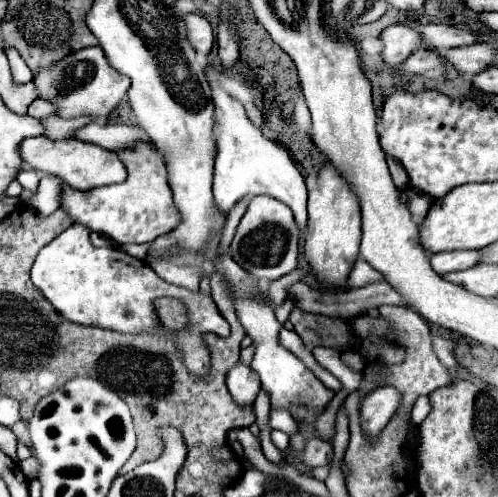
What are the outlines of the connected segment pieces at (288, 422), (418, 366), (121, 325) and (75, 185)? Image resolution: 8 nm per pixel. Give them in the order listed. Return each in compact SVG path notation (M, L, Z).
M273 408L269 414L269 426L271 430L281 430L285 434L295 434L297 432L297 422L285 408Z
M379 306L379 314L385 316L387 320L391 318L399 318L399 320L391 320L393 324L397 324L401 336L405 338L405 350L407 350L407 360L401 364L391 366L391 386L395 386L397 390L401 390L405 406L411 408L415 398L419 394L431 394L435 388L451 384L451 374L449 370L439 362L439 358L433 352L433 344L431 344L431 334L429 334L429 324L425 320L419 320L421 316L411 310L409 306Z
M83 224L69 226L51 244L47 244L31 268L33 284L43 292L43 296L53 304L53 308L69 322L81 326L101 326L117 332L141 334L155 332L159 320L153 312L153 298L175 296L187 304L191 328L181 332L181 352L185 356L185 366L191 374L205 374L209 370L209 350L203 346L201 334L215 332L219 336L229 334L229 324L217 310L209 294L185 290L159 278L151 266L145 262L117 250L117 248L95 248L89 240L91 230Z
M43 136L39 138L25 138L19 144L19 156L31 164L35 170L41 170L45 174L55 174L59 178L63 178L73 190L93 190L93 188L101 188L101 186L109 186L109 184L119 184L127 180L127 170L119 158L119 154L101 148L97 144L91 142L83 142L77 138L69 138L69 140L47 140Z

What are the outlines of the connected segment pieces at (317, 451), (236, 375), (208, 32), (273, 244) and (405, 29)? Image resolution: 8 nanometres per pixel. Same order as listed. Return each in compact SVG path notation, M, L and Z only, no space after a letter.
M307 440L307 446L305 446L305 452L303 452L303 462L309 464L309 466L325 466L333 460L333 444L331 442L325 442L325 440Z
M237 362L227 372L227 388L229 388L235 402L253 404L259 388L261 388L261 382L259 382L259 376L255 374L255 370L249 364Z
M187 14L183 20L187 22L187 38L191 38L191 44L195 46L195 50L199 54L207 56L215 42L211 24L207 22L207 18L203 18L199 14Z
M255 196L237 226L229 254L253 278L277 280L283 274L289 274L291 270L295 270L295 266L297 266L297 254L299 254L297 236L299 236L299 230L293 220L293 214L283 202L279 202L271 196Z
M393 24L381 32L383 38L383 60L391 66L403 64L415 48L423 46L421 34L407 24Z

